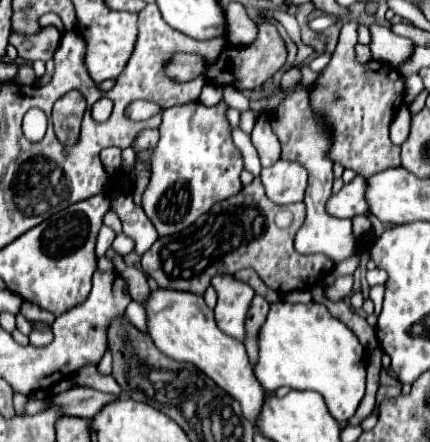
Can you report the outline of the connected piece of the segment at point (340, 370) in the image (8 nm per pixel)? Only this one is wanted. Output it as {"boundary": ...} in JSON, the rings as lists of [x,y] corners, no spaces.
{"boundary":[[[274,302],[258,334],[260,360],[254,374],[266,390],[288,386],[292,390],[314,390],[324,396],[330,414],[346,422],[364,398],[366,352],[356,334],[334,318],[324,304],[290,304]]]}

